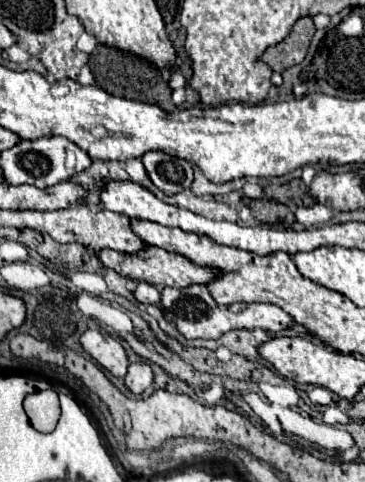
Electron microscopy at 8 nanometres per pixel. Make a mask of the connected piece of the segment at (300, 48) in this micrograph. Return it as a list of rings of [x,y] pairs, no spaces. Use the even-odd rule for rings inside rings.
[[[300,17],[284,41],[268,47],[262,53],[262,61],[268,63],[272,71],[278,71],[278,73],[286,71],[292,65],[298,65],[306,55],[306,47],[310,45],[314,31],[316,27],[312,23],[312,17]]]

